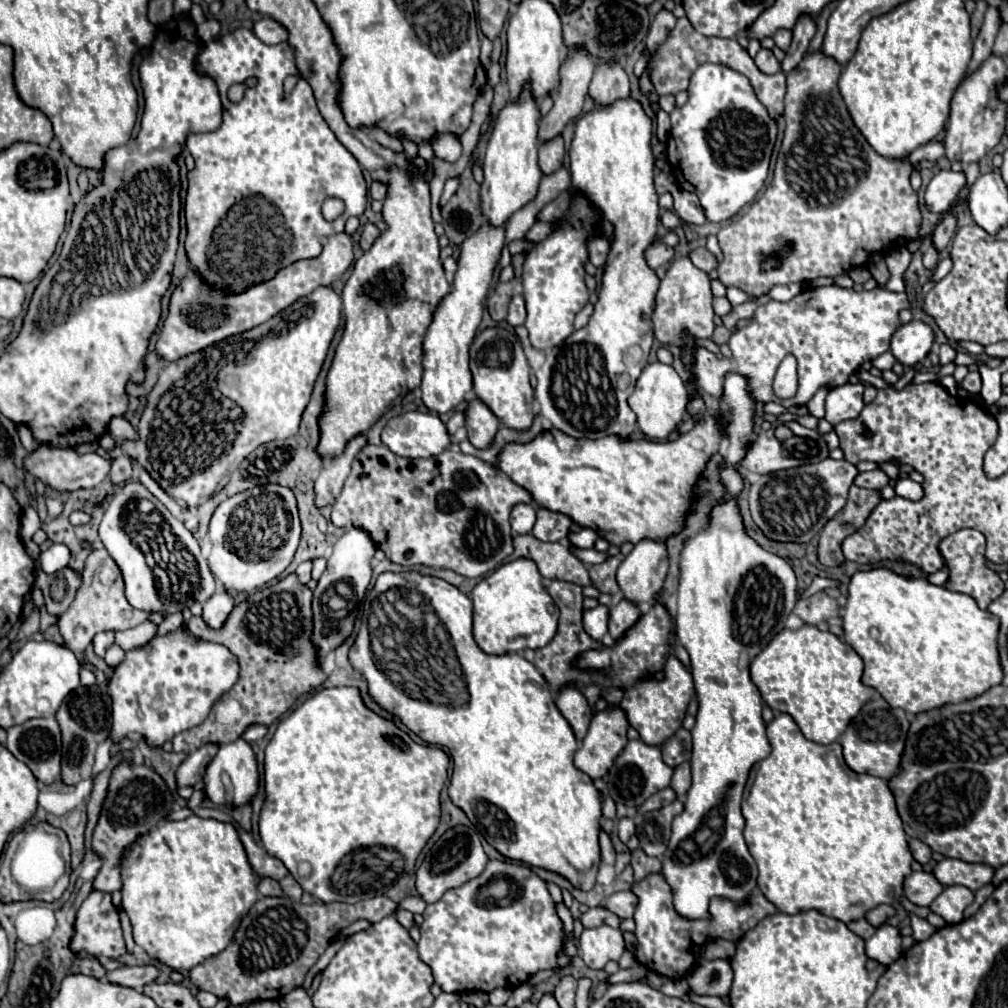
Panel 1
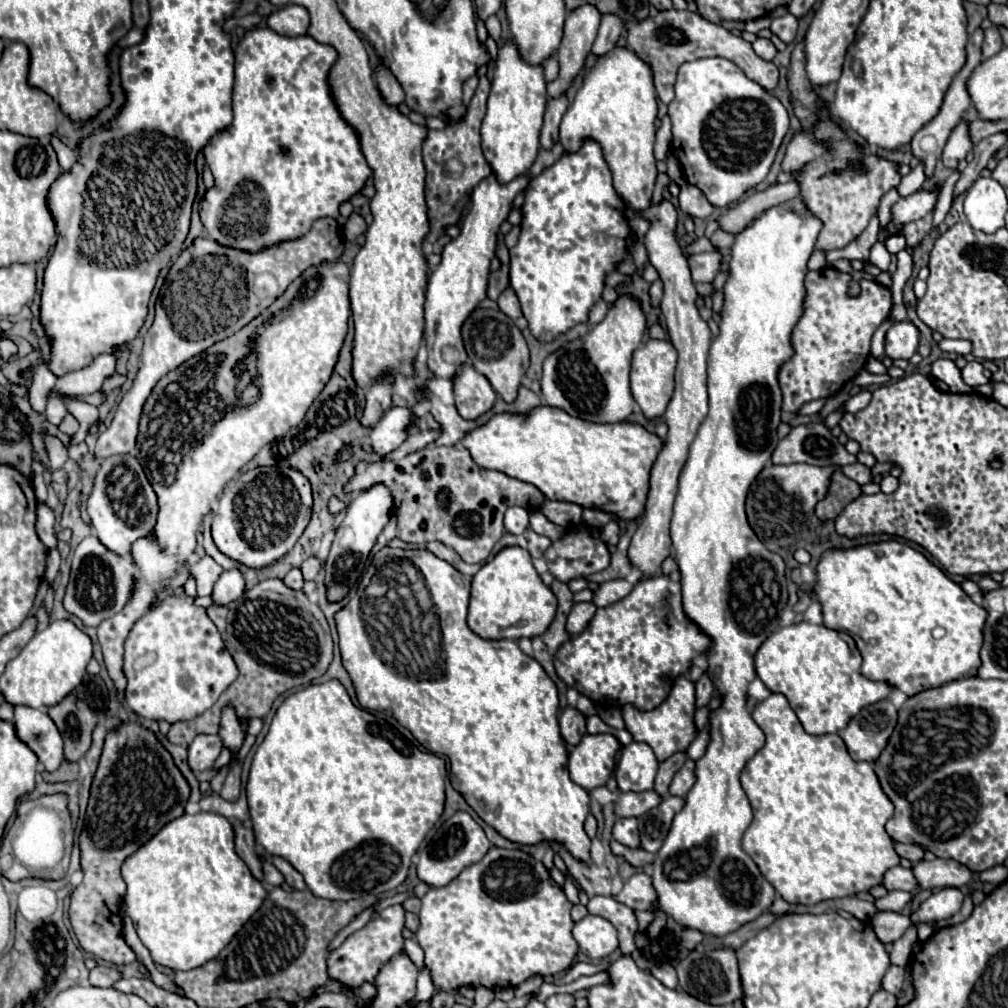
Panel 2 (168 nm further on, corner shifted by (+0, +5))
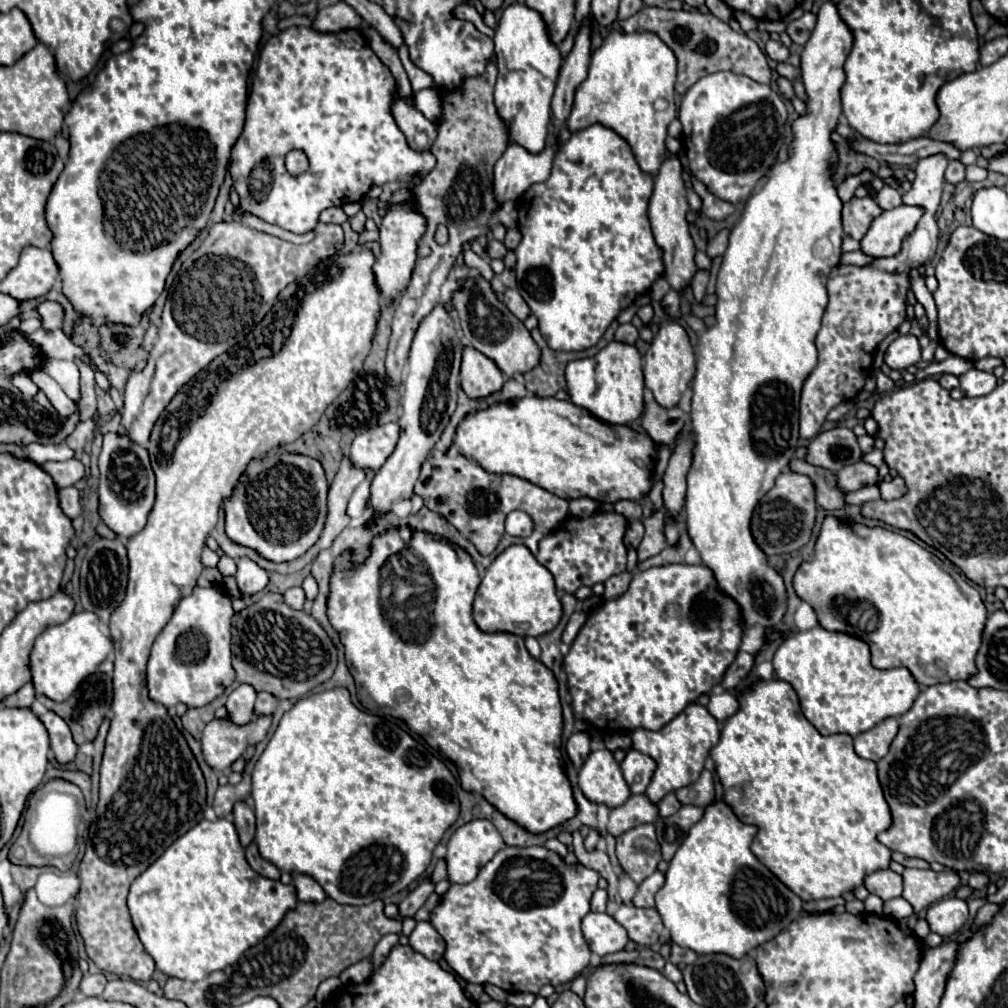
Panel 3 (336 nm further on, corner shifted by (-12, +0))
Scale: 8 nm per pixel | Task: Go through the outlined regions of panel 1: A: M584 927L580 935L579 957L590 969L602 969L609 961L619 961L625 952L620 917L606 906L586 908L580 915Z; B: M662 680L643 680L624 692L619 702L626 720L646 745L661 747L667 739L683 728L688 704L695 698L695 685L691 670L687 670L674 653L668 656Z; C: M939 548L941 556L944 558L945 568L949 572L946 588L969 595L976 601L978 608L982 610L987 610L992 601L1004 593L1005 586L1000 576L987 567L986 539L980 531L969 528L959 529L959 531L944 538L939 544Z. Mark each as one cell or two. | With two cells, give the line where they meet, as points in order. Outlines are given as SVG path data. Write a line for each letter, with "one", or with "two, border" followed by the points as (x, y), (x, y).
A: two, border (584, 928), (600, 924), (619, 928)
B: one
C: one

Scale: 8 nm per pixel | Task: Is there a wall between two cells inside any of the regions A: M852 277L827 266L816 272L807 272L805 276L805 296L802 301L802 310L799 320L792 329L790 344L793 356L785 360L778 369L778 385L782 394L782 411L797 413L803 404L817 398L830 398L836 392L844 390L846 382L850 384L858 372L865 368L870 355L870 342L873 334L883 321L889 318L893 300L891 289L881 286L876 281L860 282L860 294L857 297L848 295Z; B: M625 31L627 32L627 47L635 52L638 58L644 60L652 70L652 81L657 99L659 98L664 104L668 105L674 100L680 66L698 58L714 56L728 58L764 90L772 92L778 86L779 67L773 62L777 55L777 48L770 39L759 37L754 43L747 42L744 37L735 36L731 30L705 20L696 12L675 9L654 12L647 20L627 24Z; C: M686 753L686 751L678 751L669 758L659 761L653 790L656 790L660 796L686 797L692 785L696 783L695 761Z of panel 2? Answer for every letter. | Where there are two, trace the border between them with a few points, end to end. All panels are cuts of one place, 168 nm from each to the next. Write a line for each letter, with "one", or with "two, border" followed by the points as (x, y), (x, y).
A: one
B: two, border (751, 43), (751, 48), (761, 59), (772, 61)
C: two, border (688, 757), (671, 778), (668, 786), (669, 794)

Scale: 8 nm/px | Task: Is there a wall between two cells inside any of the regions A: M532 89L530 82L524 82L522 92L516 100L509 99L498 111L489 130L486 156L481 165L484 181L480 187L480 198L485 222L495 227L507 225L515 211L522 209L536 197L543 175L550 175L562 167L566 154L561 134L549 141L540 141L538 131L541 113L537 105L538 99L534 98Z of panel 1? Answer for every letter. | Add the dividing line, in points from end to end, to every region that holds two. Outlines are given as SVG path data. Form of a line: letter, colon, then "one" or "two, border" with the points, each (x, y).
A: two, border (540, 141), (538, 144), (537, 161), (539, 169), (543, 174)

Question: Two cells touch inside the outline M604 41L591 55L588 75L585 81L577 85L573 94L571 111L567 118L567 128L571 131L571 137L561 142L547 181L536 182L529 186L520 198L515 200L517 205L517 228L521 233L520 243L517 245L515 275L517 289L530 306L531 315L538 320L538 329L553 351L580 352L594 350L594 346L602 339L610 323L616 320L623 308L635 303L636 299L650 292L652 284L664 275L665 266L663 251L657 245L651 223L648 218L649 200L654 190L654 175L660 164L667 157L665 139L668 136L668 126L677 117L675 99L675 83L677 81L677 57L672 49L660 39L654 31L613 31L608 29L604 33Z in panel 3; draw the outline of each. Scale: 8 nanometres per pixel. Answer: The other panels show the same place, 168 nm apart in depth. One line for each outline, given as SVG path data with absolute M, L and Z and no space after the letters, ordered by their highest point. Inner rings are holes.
M613 31L604 33L604 41L591 55L588 75L577 85L573 94L571 111L567 118L567 128L571 133L601 123L624 138L635 155L642 171L655 175L660 164L667 157L665 139L668 126L677 117L675 83L677 81L677 57L672 49L654 31Z
M594 123L590 127L585 127L571 133L568 140L561 142L558 153L554 156L554 161L547 181L536 182L529 186L520 198L515 200L517 205L517 228L521 233L520 243L517 245L515 275L517 280L517 289L524 298L527 305L530 306L531 315L535 315L538 320L538 329L546 340L548 346L553 351L580 352L584 350L594 350L594 346L602 339L610 323L616 320L623 308L635 303L636 299L650 292L652 284L664 275L665 266L663 251L657 245L651 223L648 218L649 200L654 190L654 175L645 173L640 169L636 162L635 155L630 144L615 133L609 127L604 127L601 123Z

